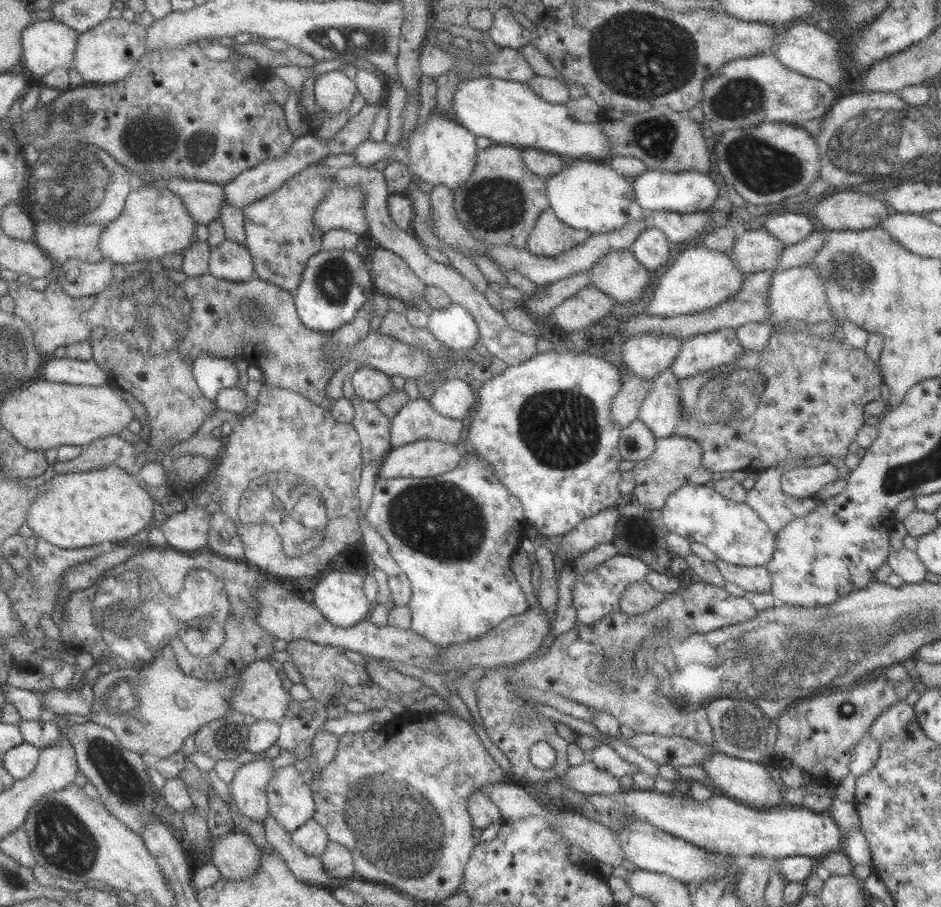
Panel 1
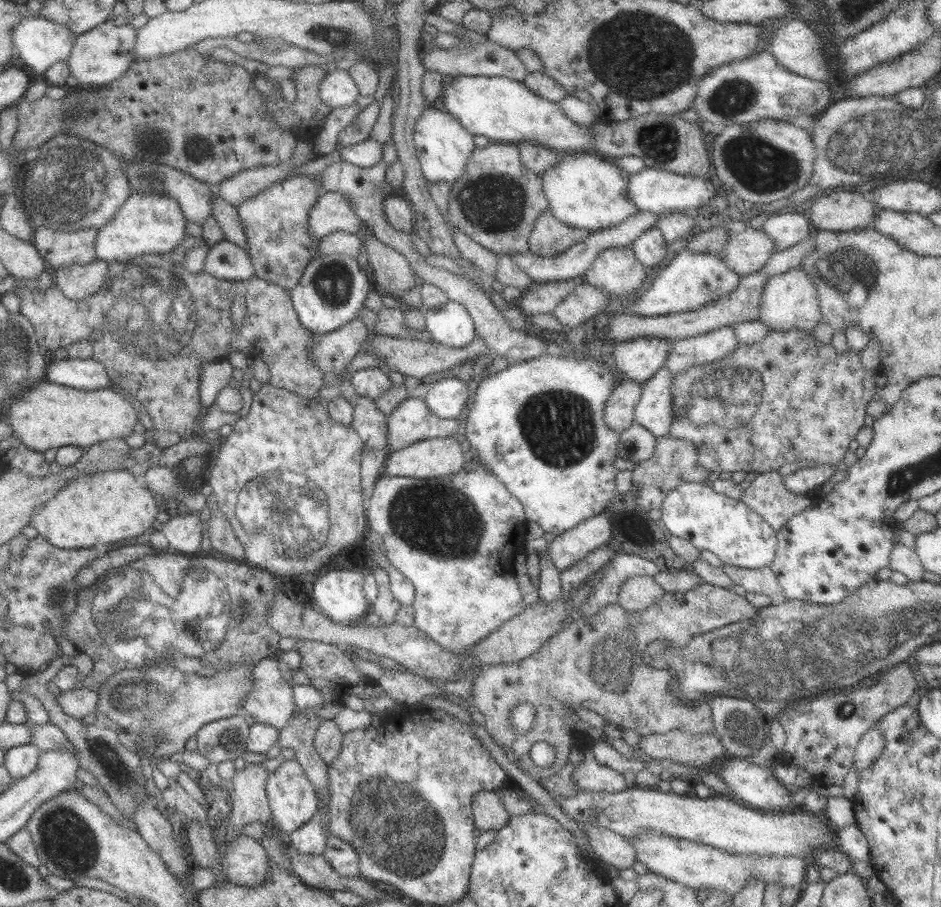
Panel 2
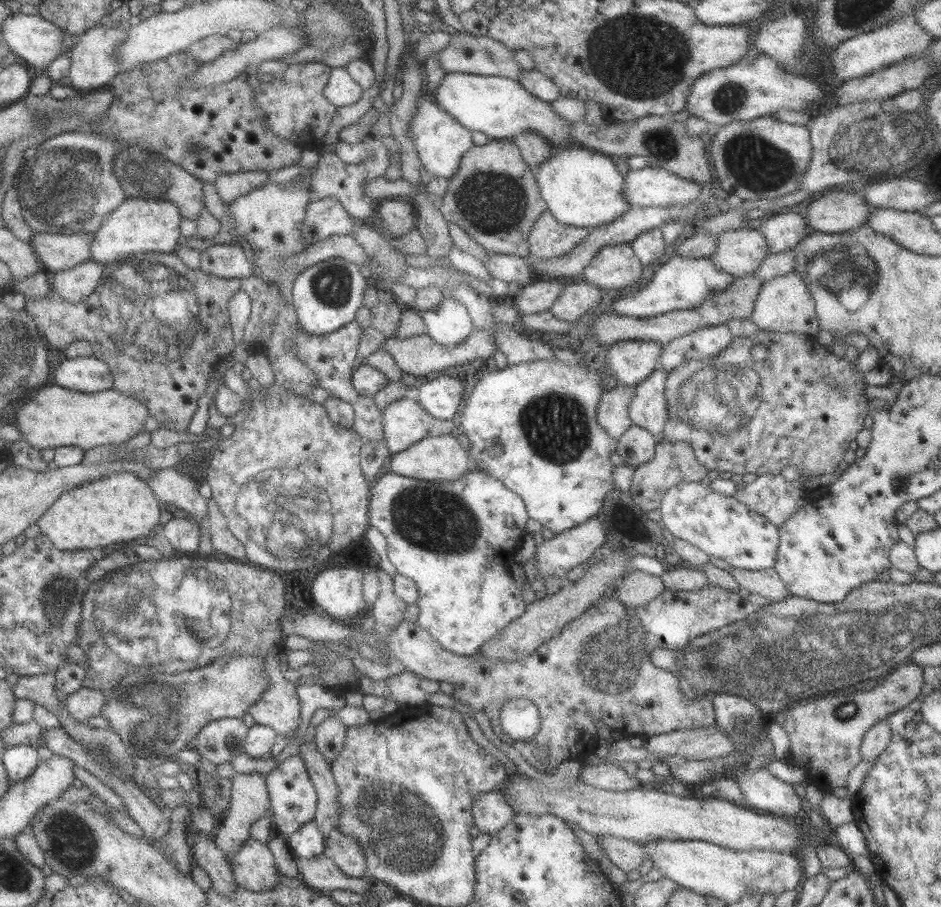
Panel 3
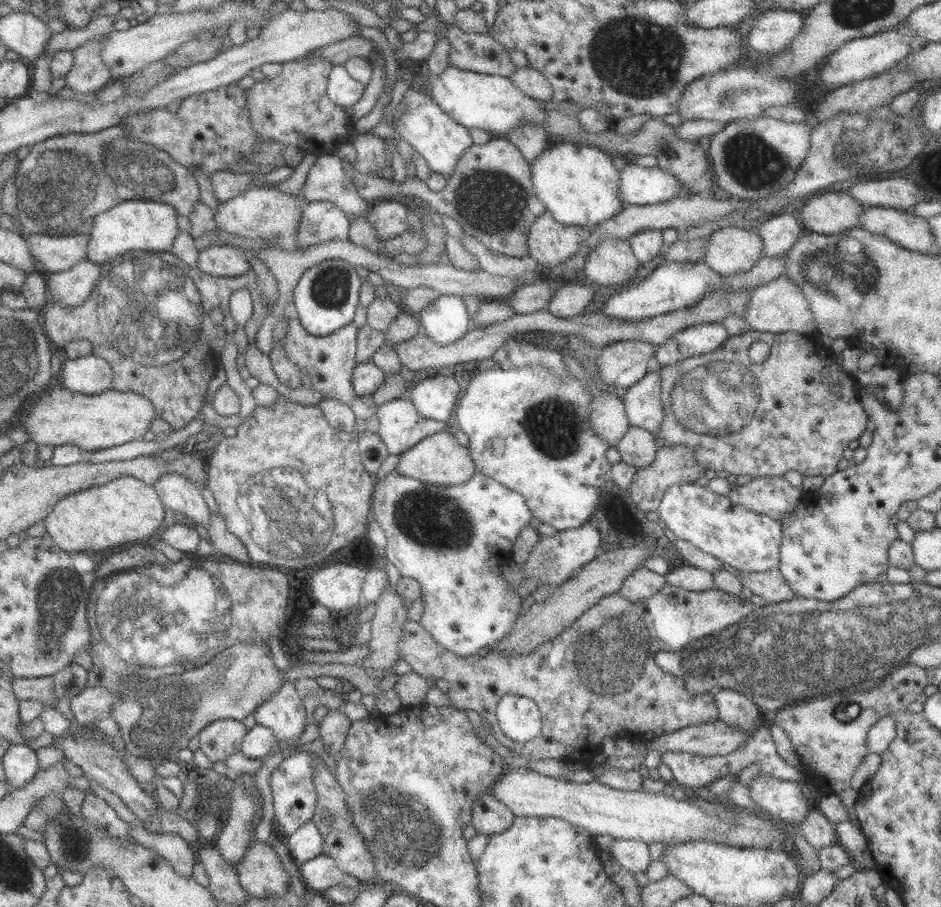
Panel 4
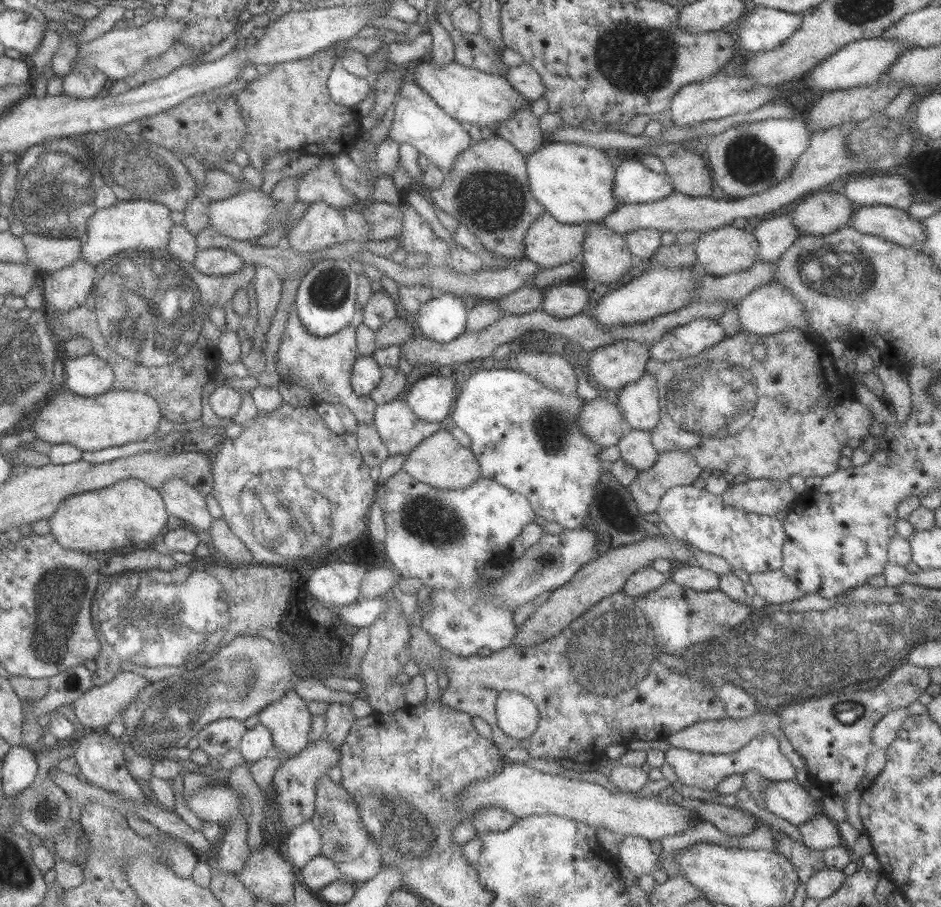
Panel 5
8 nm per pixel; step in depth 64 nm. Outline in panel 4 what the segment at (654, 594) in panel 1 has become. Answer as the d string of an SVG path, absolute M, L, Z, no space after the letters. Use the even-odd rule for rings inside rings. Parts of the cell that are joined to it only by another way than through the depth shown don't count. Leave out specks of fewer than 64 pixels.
M640 566L626 577L618 594L632 604L639 604L649 599L666 584L664 576Z

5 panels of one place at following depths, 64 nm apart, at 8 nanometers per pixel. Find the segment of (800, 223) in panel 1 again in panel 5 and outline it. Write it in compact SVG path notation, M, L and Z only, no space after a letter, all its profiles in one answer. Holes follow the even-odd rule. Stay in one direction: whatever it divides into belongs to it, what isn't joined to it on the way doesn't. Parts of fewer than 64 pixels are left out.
M788 214L761 221L751 233L759 246L757 260L763 262L776 262L800 235Z

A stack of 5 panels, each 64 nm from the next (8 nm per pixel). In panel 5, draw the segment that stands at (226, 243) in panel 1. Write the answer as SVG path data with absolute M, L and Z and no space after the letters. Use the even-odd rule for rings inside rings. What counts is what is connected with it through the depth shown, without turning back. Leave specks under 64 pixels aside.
M207 248L196 250L192 266L201 274L209 276L227 276L243 267L241 261L233 252L223 248Z

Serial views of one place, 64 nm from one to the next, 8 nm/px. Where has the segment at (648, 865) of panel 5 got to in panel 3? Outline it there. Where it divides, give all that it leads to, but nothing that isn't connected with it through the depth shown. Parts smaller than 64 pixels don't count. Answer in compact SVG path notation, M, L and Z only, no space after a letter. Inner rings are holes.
M597 834L597 844L603 849L607 858L623 873L638 870L645 860L643 843L610 836L609 834Z

